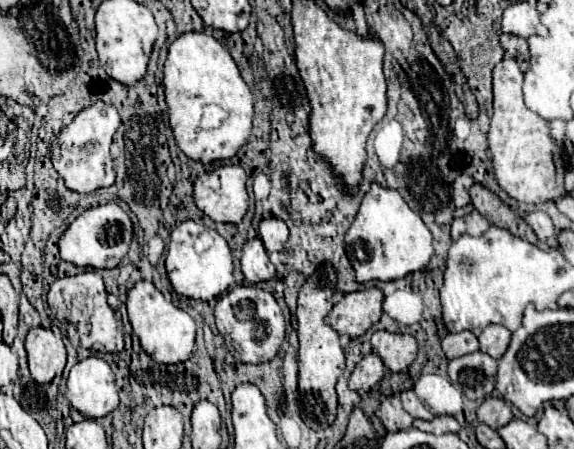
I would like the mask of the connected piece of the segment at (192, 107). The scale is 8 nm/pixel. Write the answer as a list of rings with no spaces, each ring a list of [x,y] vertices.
[[[184,33],[172,41],[164,65],[164,87],[178,147],[194,161],[210,165],[232,159],[248,141],[254,99],[228,49],[206,33]]]

